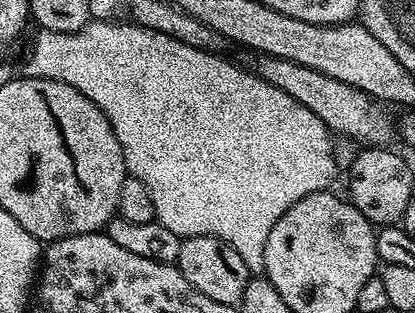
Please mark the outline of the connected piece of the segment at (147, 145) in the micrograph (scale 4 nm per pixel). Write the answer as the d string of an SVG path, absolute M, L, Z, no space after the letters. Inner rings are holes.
M89 21L81 29L70 31L69 33L57 33L56 31L36 30L35 40L31 43L31 52L27 55L27 64L24 65L22 74L33 79L52 79L53 81L61 81L65 85L69 85L73 89L77 89L77 93L81 93L85 97L89 97L97 105L97 109L101 109L101 113L105 113L105 117L109 121L109 125L113 129L113 133L117 137L117 141L121 145L121 153L123 160L127 166L127 174L130 178L141 181L141 185L145 185L145 189L149 189L149 197L153 197L153 209L155 210L155 218L158 223L165 225L165 229L171 230L180 237L188 235L208 235L209 237L217 237L221 241L225 241L229 245L233 245L233 249L237 249L237 253L241 253L241 261L245 261L248 272L252 276L259 277L264 274L263 266L265 265L265 241L269 241L269 233L273 233L273 225L277 225L277 221L289 210L293 205L297 205L297 201L301 201L301 197L307 197L318 191L328 190L329 183L327 178L334 173L335 167L331 164L331 155L327 151L315 151L315 131L307 123L299 123L299 113L301 107L294 100L288 98L285 92L275 88L273 85L266 83L263 79L253 77L250 70L242 71L235 63L230 63L227 59L222 59L219 55L211 55L210 50L201 47L190 47L181 41L177 41L173 37L169 37L165 33L157 33L148 27L139 27L136 23L130 21Z

